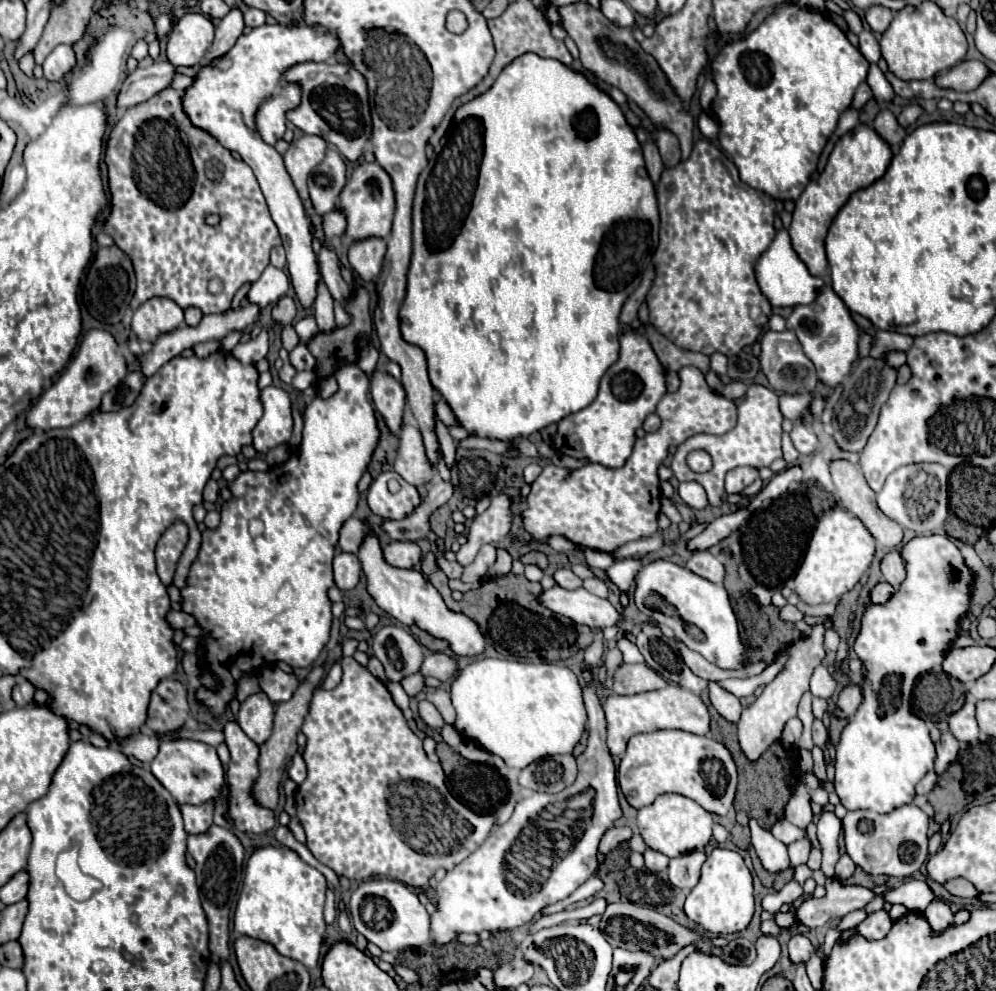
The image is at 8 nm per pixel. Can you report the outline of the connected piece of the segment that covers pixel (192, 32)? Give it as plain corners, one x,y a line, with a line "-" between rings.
189,13
173,27
169,35
167,59
173,65
195,67
211,43
213,43
211,19
199,13

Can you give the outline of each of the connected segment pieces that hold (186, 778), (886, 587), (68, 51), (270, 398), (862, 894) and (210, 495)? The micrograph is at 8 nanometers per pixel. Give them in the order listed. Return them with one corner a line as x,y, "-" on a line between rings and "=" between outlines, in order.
193,739
163,741
159,745
159,755
151,761
151,773
173,795
179,807
211,803
223,793
223,787
225,787
225,771
217,757
215,747
=
879,583
879,585
875,585
875,589
871,591
871,601
883,605
883,603
887,603
887,601
893,597
893,593
895,593
895,589
893,589
889,583
=
59,45
51,51
51,55
43,63
45,79
47,81
59,81
63,79
75,65
75,53
69,45
=
267,387
261,391
265,413
253,431
253,447
265,455
269,449
283,445
291,437
293,417
289,393
281,387
=
835,877
827,879
825,889
827,895
823,899
809,897
797,907
797,911
773,913
777,927
793,929
795,925
805,925
809,929
815,929
825,925
829,919
841,919
855,909
863,909
873,899
873,893
869,889
853,885
845,887
=
210,479
203,491
203,500
205,502
214,503
219,496
219,491
220,488
217,481
215,481
214,479

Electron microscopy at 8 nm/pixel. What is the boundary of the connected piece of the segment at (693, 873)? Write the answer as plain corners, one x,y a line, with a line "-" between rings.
691,851
683,857
669,857
669,881
675,885
675,887
681,887
683,889
693,889
699,881
699,871
701,871
701,865
705,861
705,853
703,851

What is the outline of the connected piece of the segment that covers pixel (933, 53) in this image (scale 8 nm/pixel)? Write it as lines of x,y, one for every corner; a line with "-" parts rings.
923,1
921,5
909,5
897,11
889,29
881,35
881,53
889,65
889,71
903,79
931,79
935,73
943,69
951,69
959,61
963,61
967,53
967,39
961,31
957,19
947,17
941,7
931,1

